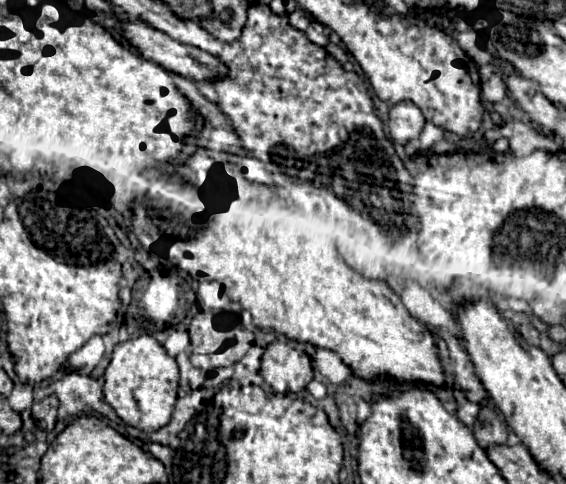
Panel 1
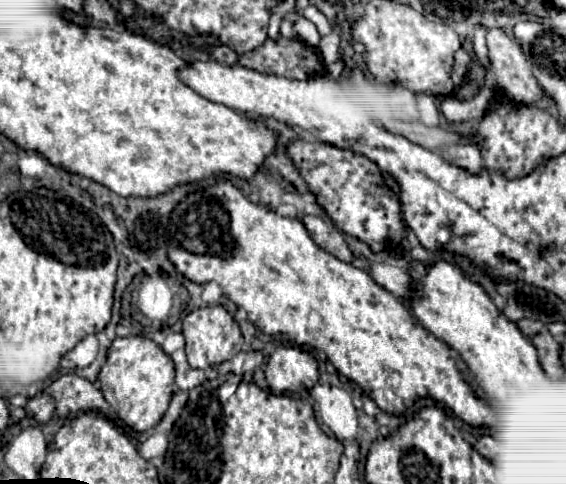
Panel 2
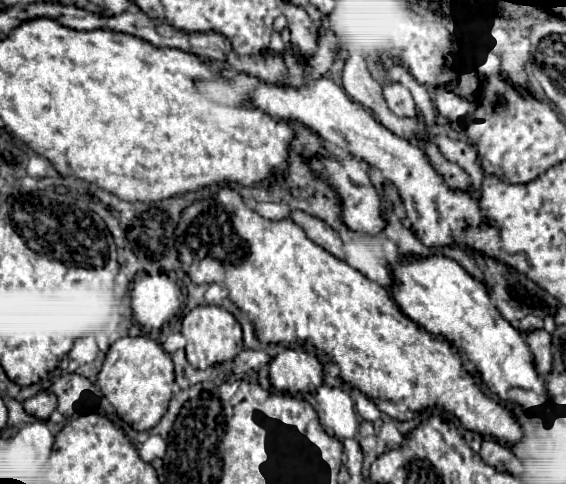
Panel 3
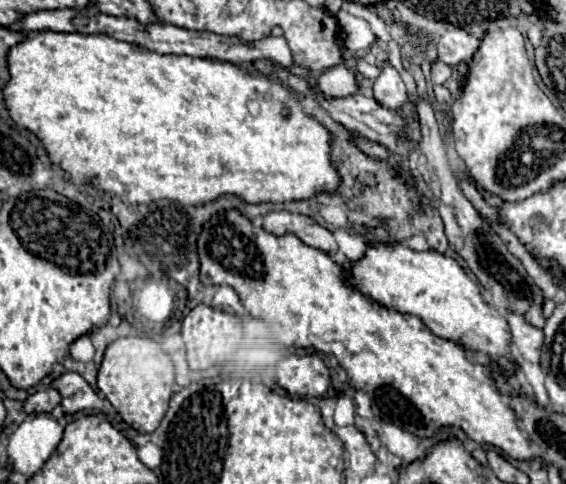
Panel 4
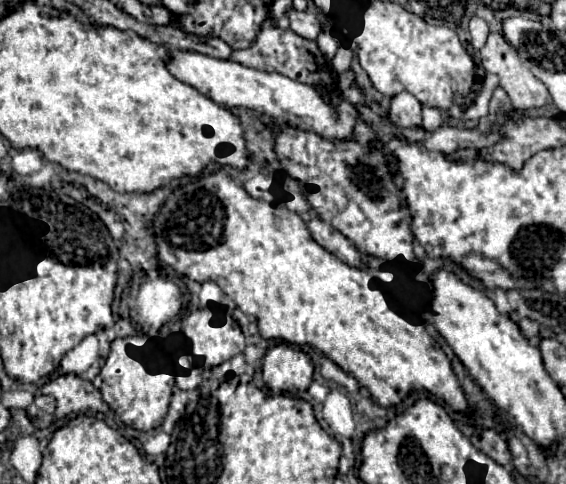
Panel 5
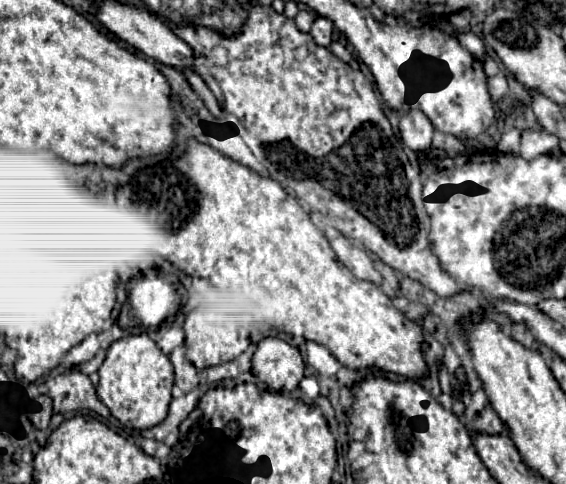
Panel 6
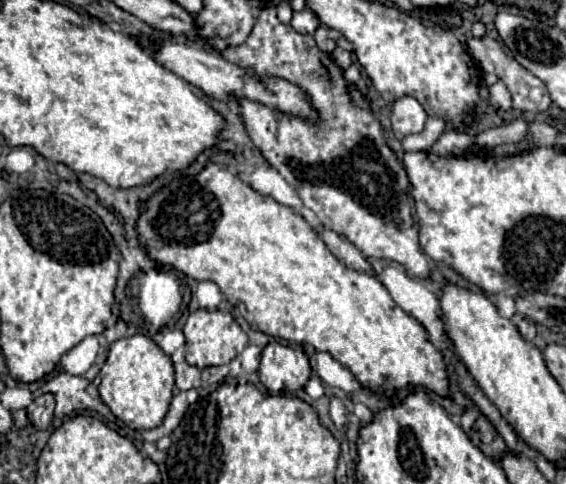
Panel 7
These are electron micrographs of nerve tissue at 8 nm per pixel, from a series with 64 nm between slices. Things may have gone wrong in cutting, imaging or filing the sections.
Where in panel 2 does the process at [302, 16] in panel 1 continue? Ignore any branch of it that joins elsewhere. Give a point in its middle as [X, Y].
[302, 26]

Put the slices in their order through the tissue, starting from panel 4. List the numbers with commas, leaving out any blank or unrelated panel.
4, 3, 2, 5, 7, 1, 6

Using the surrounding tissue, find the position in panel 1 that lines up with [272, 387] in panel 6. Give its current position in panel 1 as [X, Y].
[277, 389]

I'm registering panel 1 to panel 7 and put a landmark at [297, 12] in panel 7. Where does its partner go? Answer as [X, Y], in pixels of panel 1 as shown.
[292, 10]

